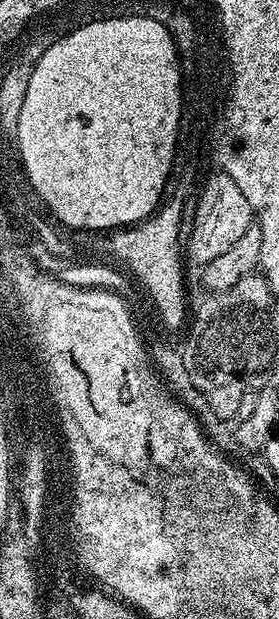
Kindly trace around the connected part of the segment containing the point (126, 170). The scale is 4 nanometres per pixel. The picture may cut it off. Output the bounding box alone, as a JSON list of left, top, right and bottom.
[17,17,179,226]

